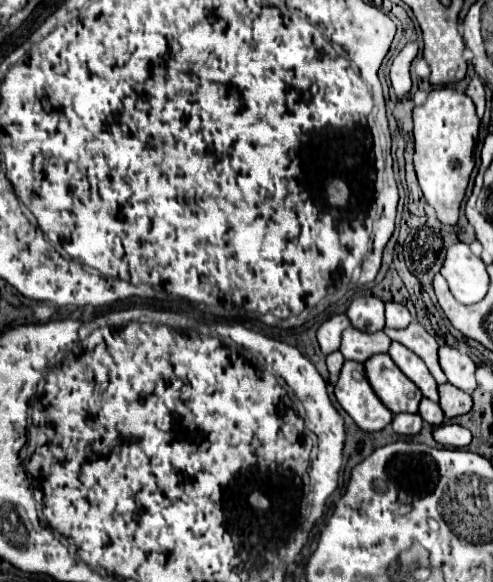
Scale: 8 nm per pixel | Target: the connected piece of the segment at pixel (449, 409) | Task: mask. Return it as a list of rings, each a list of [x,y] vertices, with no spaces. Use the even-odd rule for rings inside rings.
[[[440,384],[438,394],[440,394],[440,408],[448,418],[462,416],[472,408],[472,398],[466,392],[454,388],[452,384]]]

